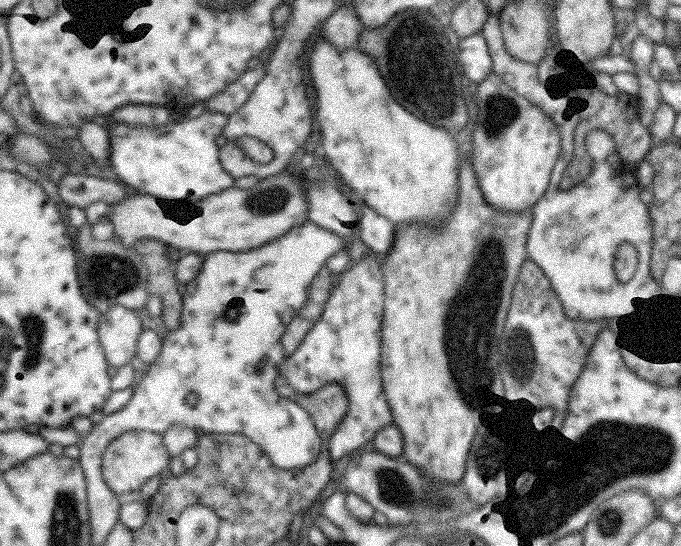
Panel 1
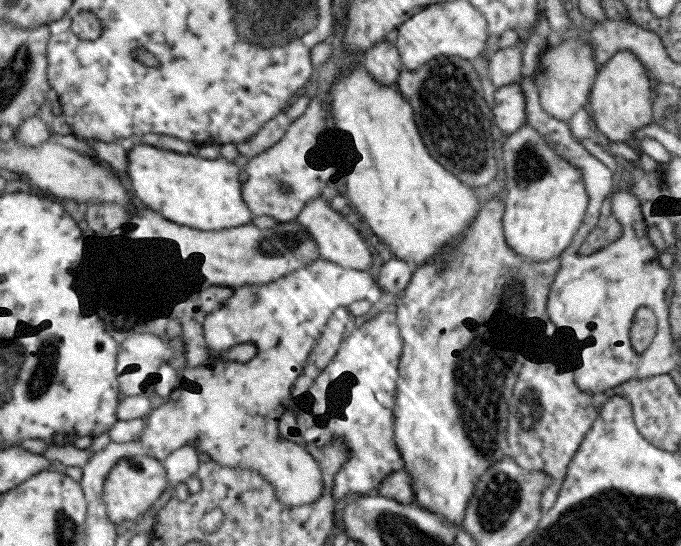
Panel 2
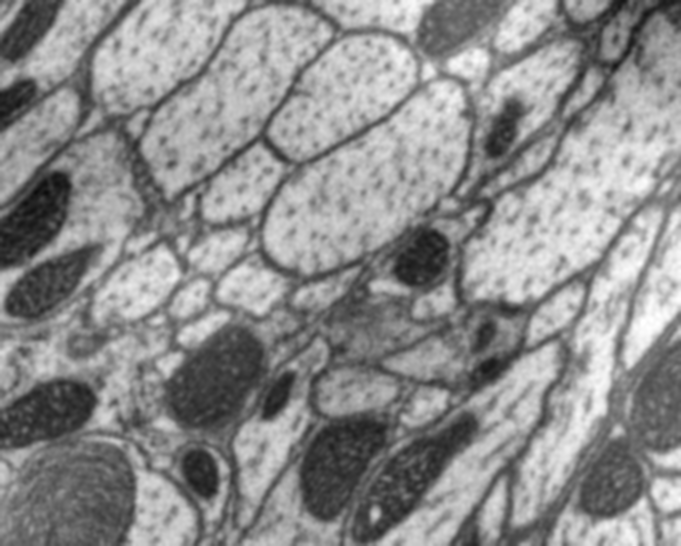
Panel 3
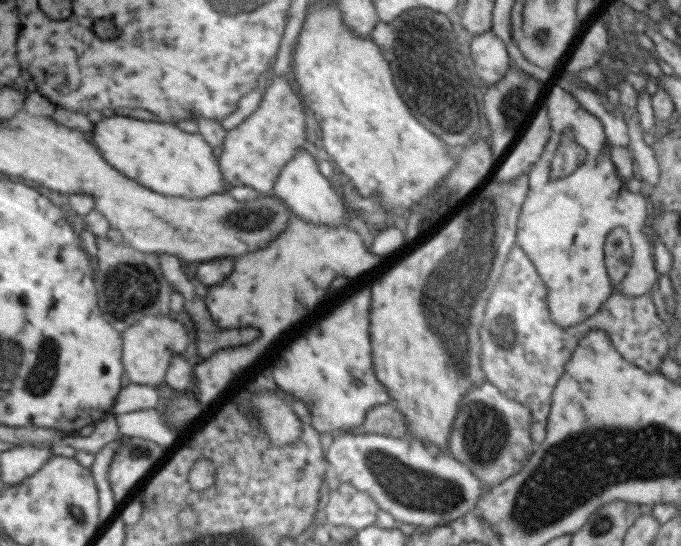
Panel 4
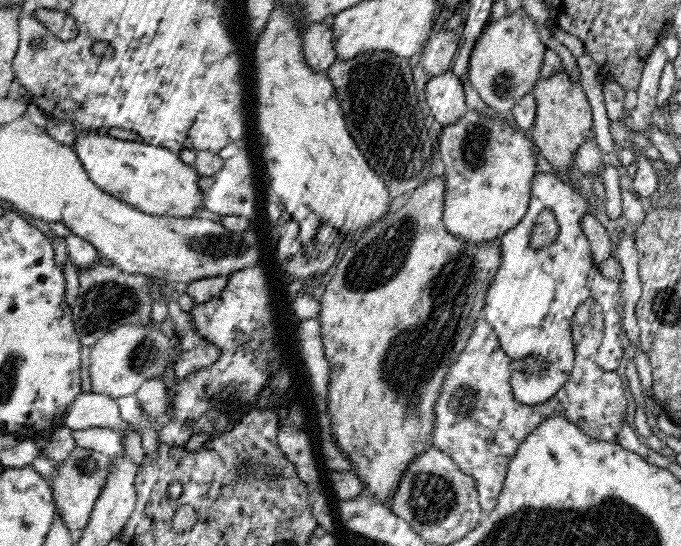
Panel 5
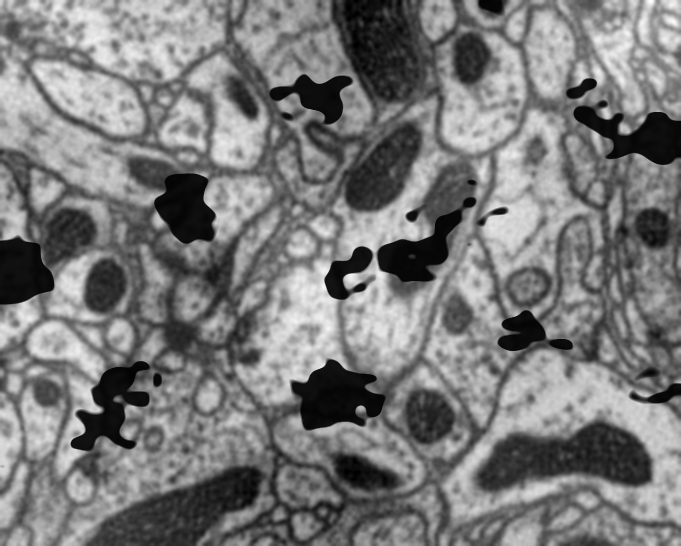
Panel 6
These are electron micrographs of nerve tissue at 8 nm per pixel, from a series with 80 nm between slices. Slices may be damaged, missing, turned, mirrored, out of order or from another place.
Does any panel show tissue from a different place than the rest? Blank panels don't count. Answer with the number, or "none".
3

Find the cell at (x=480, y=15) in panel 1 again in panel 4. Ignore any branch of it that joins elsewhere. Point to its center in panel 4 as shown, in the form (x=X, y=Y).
(x=476, y=17)

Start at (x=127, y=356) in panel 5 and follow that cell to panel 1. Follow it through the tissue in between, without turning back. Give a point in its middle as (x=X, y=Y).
(x=119, y=328)

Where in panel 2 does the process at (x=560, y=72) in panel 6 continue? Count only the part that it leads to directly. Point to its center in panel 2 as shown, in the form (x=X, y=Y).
(x=619, y=102)

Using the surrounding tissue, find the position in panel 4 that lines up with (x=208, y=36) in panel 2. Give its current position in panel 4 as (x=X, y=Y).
(x=174, y=7)

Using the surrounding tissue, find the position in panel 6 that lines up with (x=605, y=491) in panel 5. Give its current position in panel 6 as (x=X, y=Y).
(x=590, y=412)

